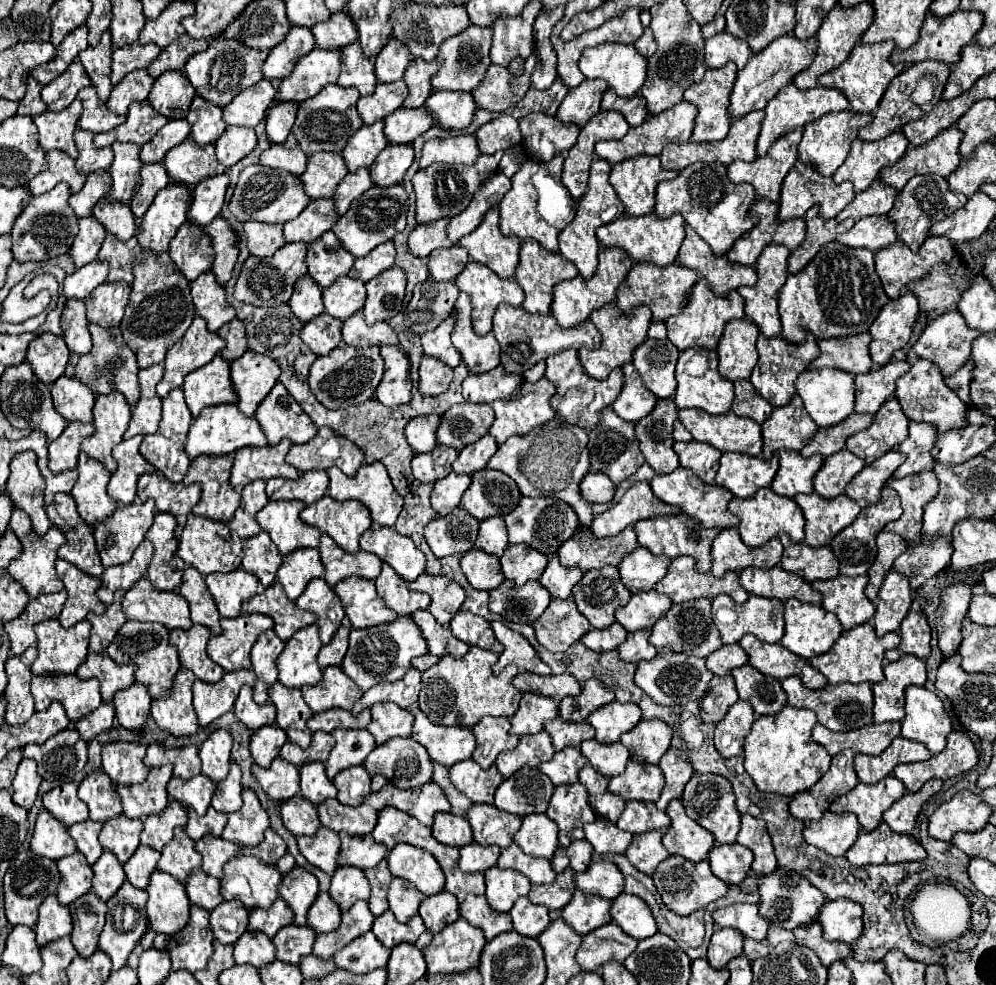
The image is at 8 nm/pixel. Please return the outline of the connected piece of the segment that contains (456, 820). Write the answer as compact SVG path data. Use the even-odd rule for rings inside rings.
M438 813L434 817L432 835L450 847L464 847L472 841L472 829L470 823L464 817L456 817L452 813Z

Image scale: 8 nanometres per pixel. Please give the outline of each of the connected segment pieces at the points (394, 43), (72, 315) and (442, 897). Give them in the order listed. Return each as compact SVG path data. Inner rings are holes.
M390 39L388 45L376 57L376 77L378 77L378 81L390 83L390 81L402 79L406 67L412 61L414 61L414 55L410 53L410 49L402 41Z
M70 299L66 309L62 311L62 331L64 341L70 351L74 353L88 353L90 351L90 333L88 333L88 319L86 319L86 305L80 299Z
M448 891L424 897L424 901L420 903L420 915L424 919L426 929L432 931L432 933L438 933L446 925L454 923L460 917L460 913L458 913L458 901Z

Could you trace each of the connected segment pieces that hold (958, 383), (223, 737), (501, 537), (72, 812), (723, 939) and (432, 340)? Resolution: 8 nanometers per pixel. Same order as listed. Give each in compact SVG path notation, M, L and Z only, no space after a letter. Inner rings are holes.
M970 357L970 359L968 359L956 373L944 377L944 383L946 383L954 393L958 393L958 397L960 397L962 403L966 403L966 405L972 405L972 401L970 401L972 369L974 369L974 359Z
M226 729L210 733L208 739L200 745L202 775L210 777L214 783L222 781L230 767L230 749L232 749L232 737Z
M488 517L486 521L482 521L474 547L482 549L490 555L500 557L508 547L508 535L506 535L504 519L502 517Z
M64 783L48 791L44 797L44 807L66 827L86 821L88 819L88 807L78 797L78 785Z
M718 929L708 945L708 963L714 969L726 967L726 963L738 955L742 955L744 937L738 929Z
M450 313L450 317L442 325L438 325L438 329L424 333L420 337L422 347L424 347L424 355L436 357L436 359L444 361L446 365L456 367L462 357L460 357L460 351L450 341L454 325L456 325L456 313Z

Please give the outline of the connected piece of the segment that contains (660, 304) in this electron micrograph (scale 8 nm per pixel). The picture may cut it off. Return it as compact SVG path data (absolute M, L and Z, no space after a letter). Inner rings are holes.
M634 263L632 269L628 271L626 279L620 283L620 287L616 291L616 303L624 313L630 313L634 305L644 301L644 305L648 305L652 309L652 315L658 321L664 321L666 317L678 313L686 295L690 293L692 285L696 283L696 279L698 279L698 275L694 269L682 267L678 263L672 263L668 267L658 267L654 263Z

